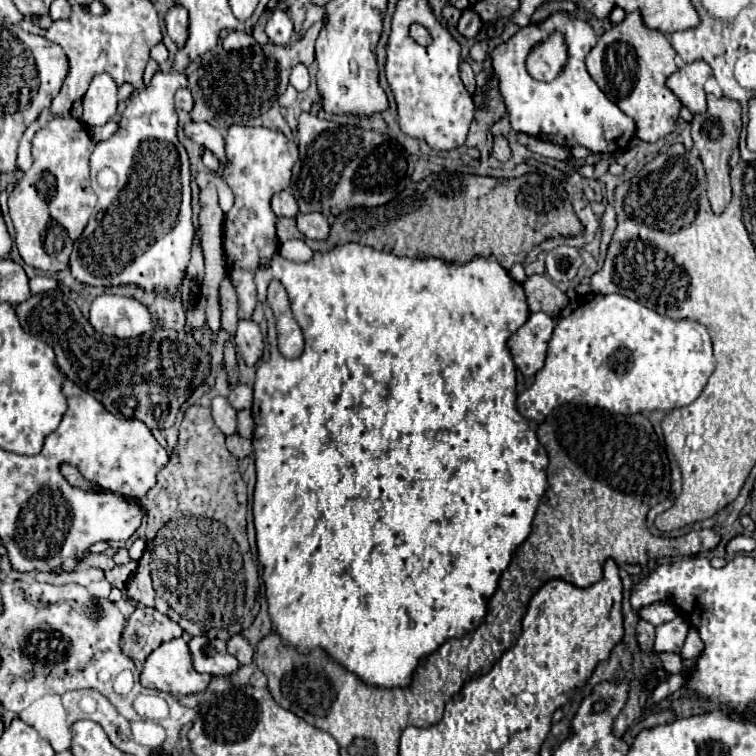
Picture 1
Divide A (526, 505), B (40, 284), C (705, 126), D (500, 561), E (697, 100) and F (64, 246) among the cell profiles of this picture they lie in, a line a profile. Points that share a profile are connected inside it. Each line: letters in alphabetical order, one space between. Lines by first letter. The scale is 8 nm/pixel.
A D
B
C
E
F

